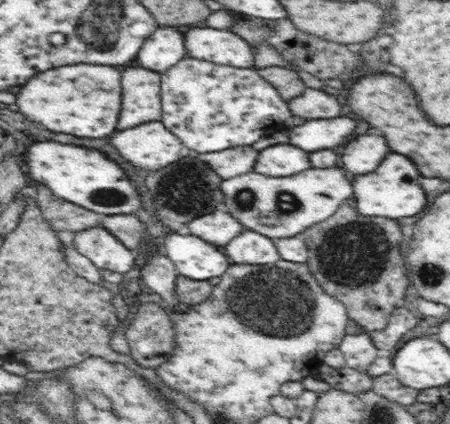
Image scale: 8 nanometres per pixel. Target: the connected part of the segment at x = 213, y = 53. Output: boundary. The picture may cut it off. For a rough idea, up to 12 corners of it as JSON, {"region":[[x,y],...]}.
{"region":[[195,27],[188,57],[253,68],[253,48],[231,30]]}

